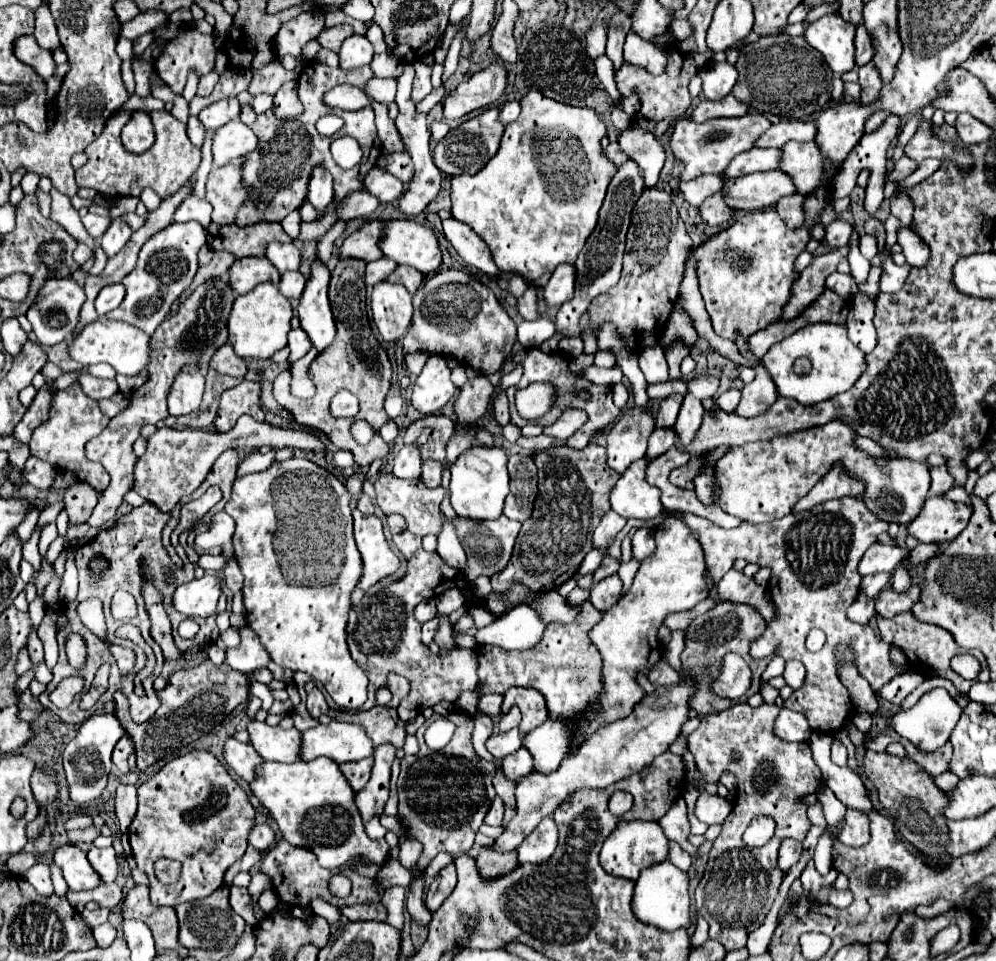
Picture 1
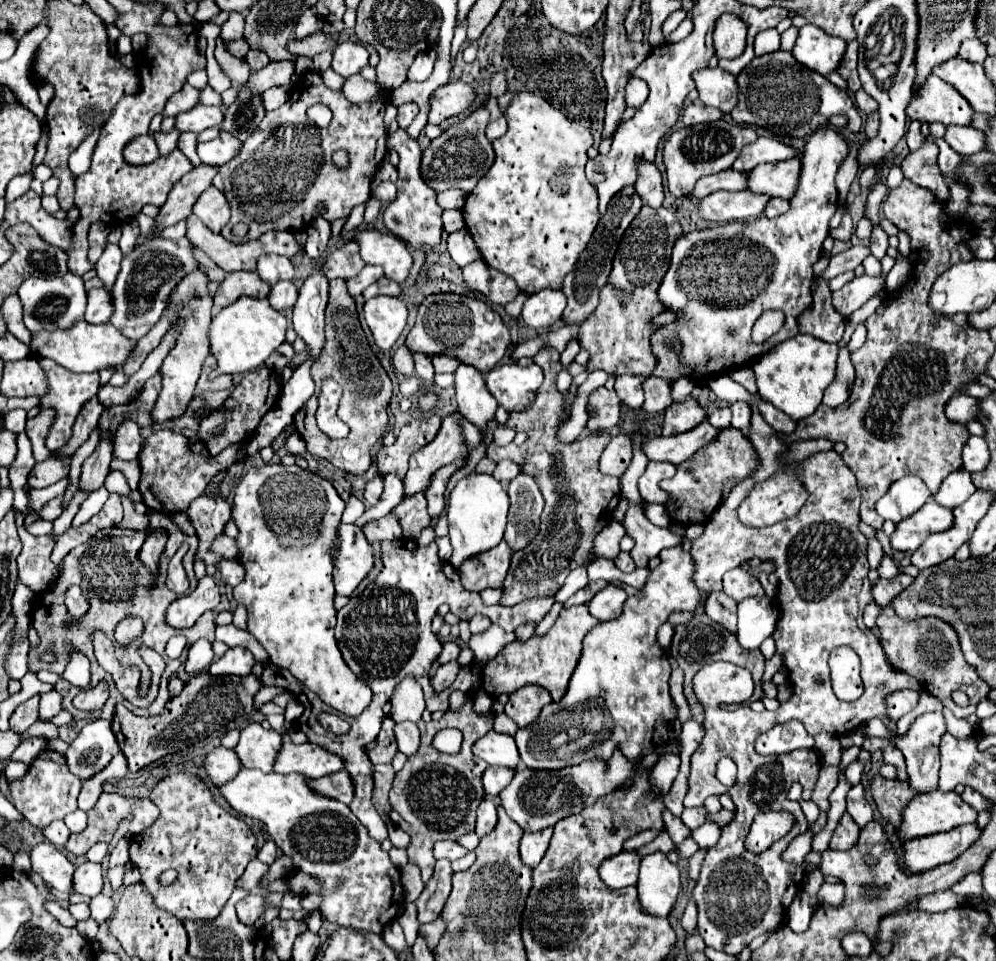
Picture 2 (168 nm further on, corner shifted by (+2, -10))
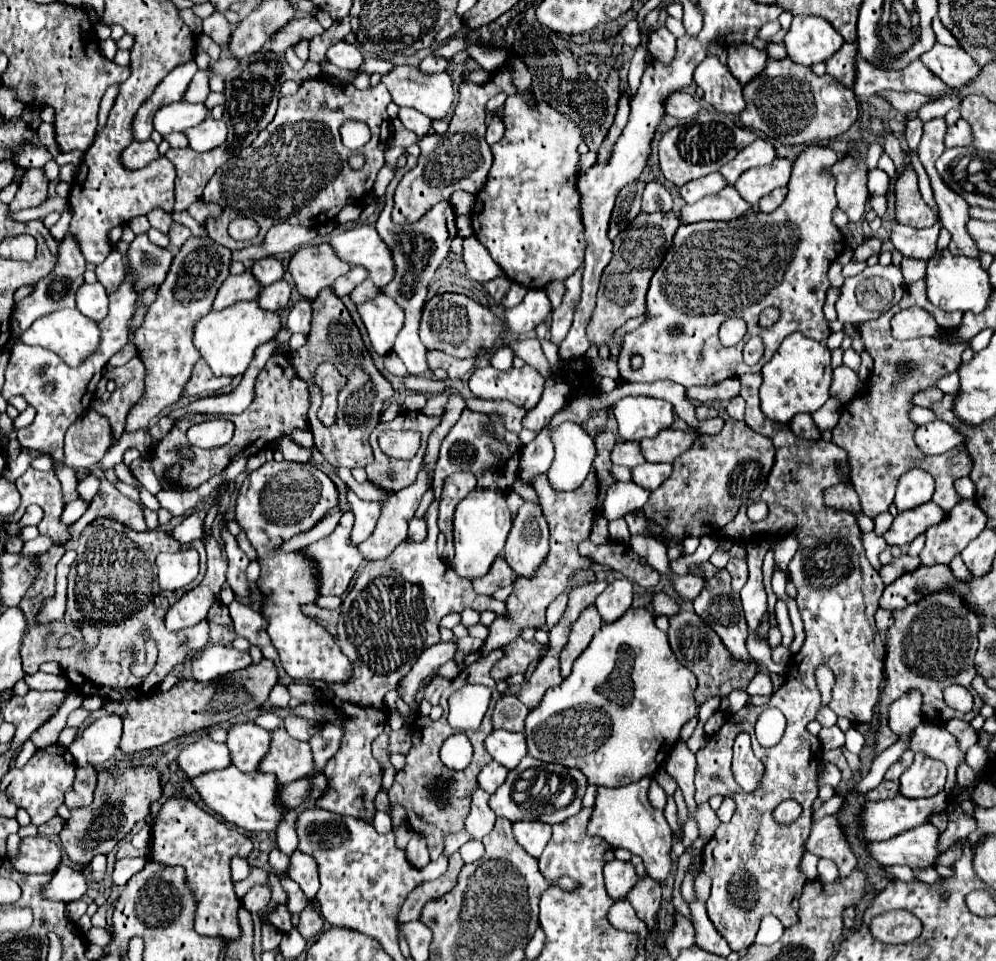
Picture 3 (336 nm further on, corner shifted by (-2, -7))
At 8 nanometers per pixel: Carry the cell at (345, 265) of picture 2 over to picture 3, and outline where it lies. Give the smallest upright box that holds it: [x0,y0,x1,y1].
[289,243,349,299]

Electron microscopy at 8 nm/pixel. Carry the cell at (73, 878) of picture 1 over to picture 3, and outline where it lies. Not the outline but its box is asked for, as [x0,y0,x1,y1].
[13,837,61,873]

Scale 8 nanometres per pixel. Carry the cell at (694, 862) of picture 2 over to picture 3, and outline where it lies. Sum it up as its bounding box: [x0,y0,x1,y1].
[695,873,711,901]

